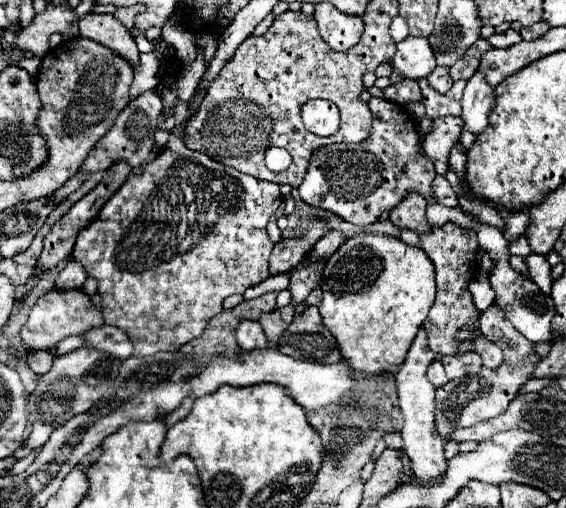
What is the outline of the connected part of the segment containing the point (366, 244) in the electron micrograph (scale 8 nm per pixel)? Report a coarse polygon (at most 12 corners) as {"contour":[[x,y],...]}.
{"contour":[[358,234],[324,264],[320,316],[344,362],[398,368],[434,264]]}

